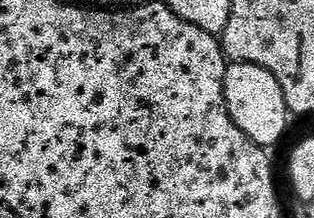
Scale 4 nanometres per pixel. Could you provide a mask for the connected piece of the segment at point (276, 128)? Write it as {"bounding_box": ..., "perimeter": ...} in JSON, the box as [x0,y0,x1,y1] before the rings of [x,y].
{"bounding_box":[224,62,290,148],"perimeter":[[[233,62],[224,72],[224,99],[230,112],[230,120],[250,136],[254,144],[265,148],[273,148],[284,138],[288,130],[290,111],[286,104],[286,96],[282,96],[282,84],[266,72],[258,64]]]}

